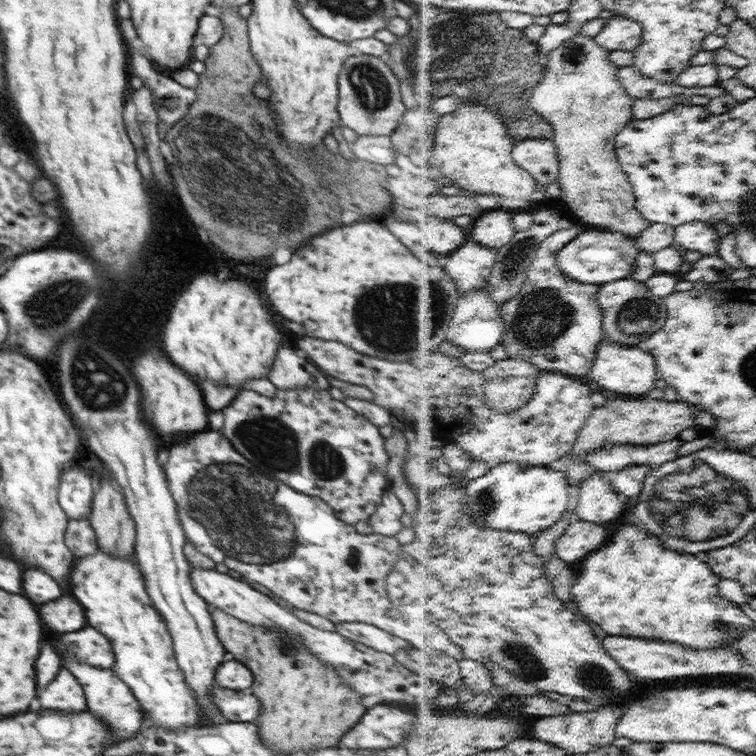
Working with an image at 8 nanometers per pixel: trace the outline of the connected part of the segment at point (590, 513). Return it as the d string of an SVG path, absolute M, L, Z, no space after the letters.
M597 470L592 478L584 482L580 488L578 502L576 510L581 518L600 525L618 522L626 510L622 496L604 470Z

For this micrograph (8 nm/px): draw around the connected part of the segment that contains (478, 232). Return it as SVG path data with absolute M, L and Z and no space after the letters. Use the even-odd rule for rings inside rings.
M498 208L486 212L473 222L470 228L471 238L490 248L500 250L503 246L513 242L517 231L514 225L516 211Z

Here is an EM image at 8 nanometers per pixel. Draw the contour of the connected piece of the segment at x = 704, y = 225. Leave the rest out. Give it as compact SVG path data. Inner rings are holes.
M690 222L676 227L675 241L689 250L715 256L720 252L722 234L717 226L708 222Z

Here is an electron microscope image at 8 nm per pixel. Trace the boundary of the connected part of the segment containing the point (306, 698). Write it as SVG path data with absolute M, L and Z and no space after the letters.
M209 604L208 608L213 618L216 634L227 650L229 657L245 664L254 675L254 684L247 692L256 696L260 700L260 706L262 706L258 720L254 721L260 728L262 742L268 748L272 748L274 752L282 752L282 754L338 746L342 734L346 734L366 712L361 704L362 696L348 688L348 685L341 681L340 675L334 672L329 664L324 666L314 656L310 656L311 652L306 650L305 644L295 634L248 624Z

